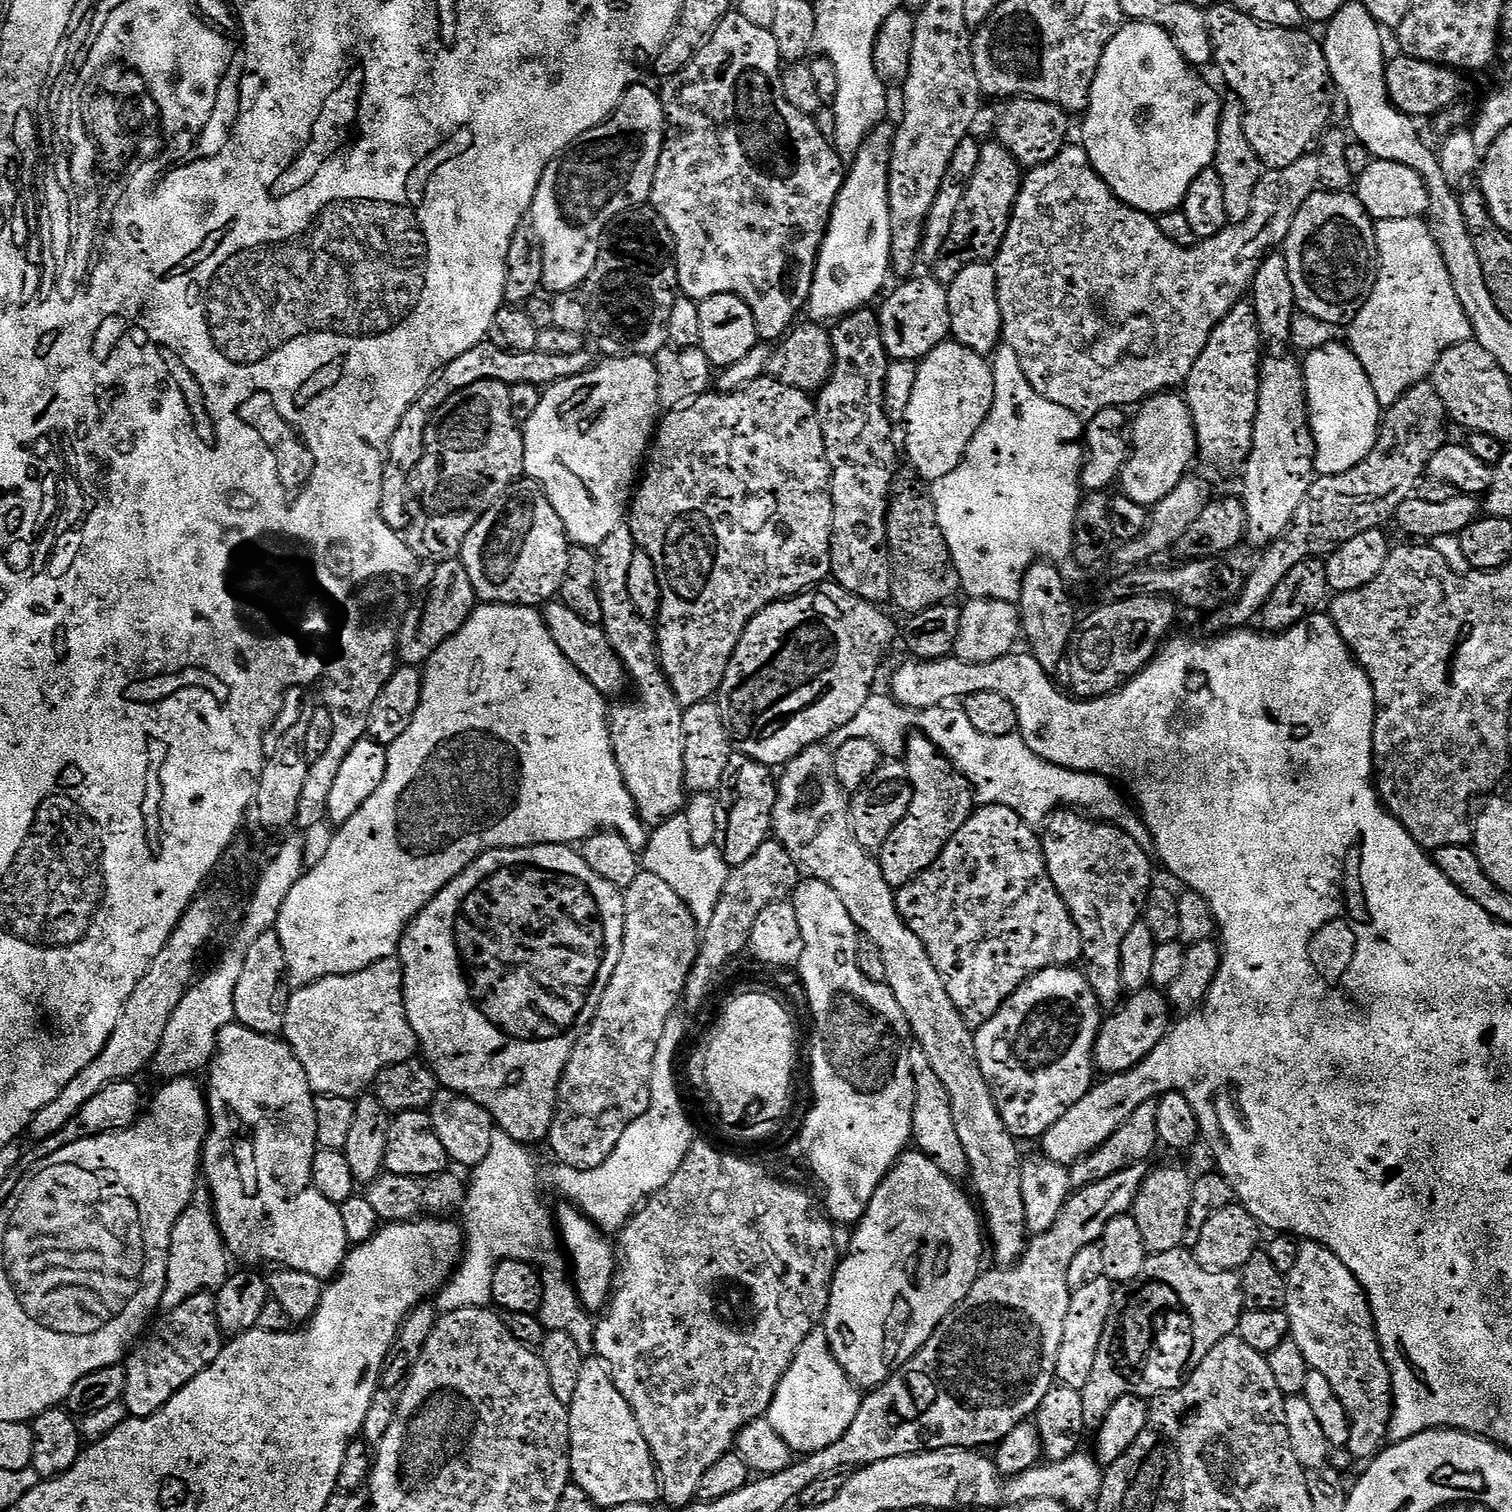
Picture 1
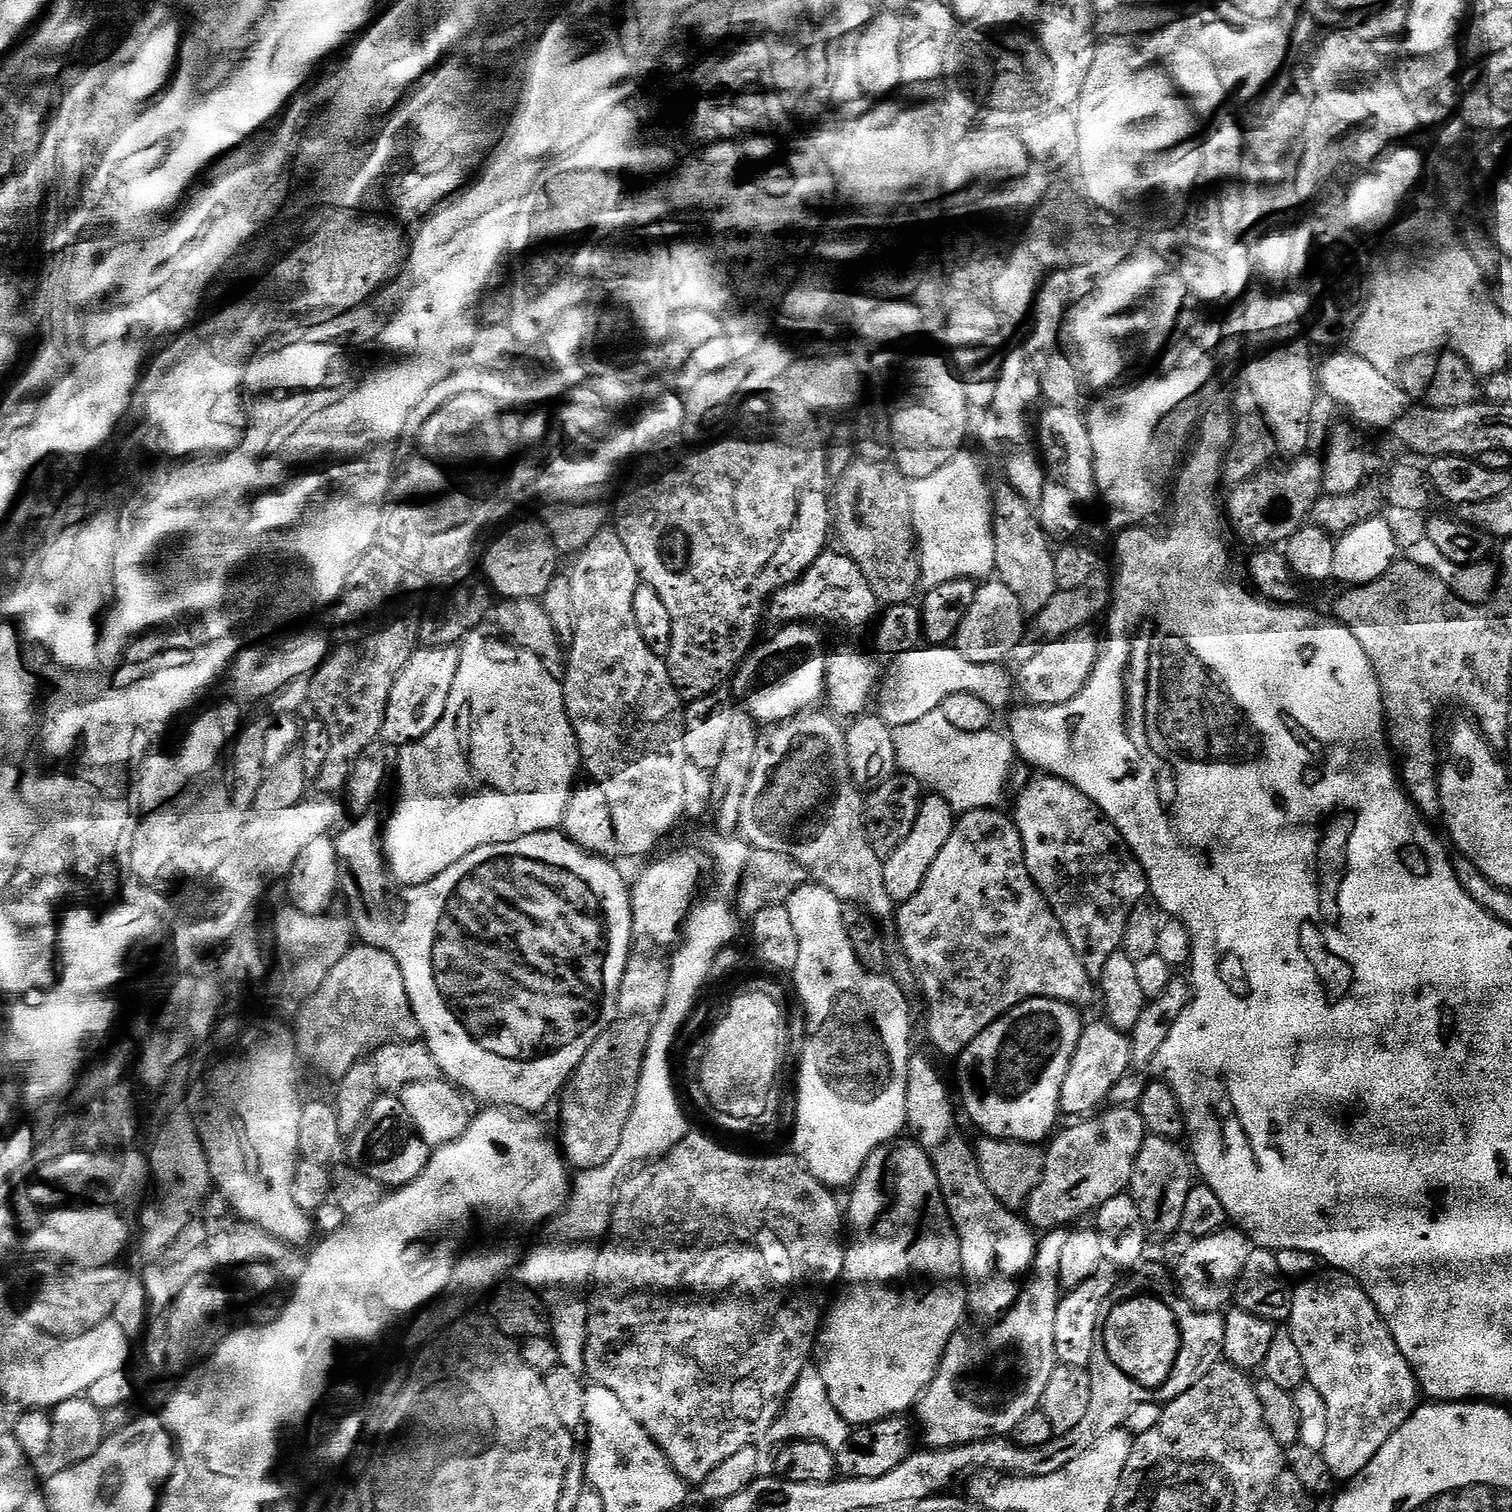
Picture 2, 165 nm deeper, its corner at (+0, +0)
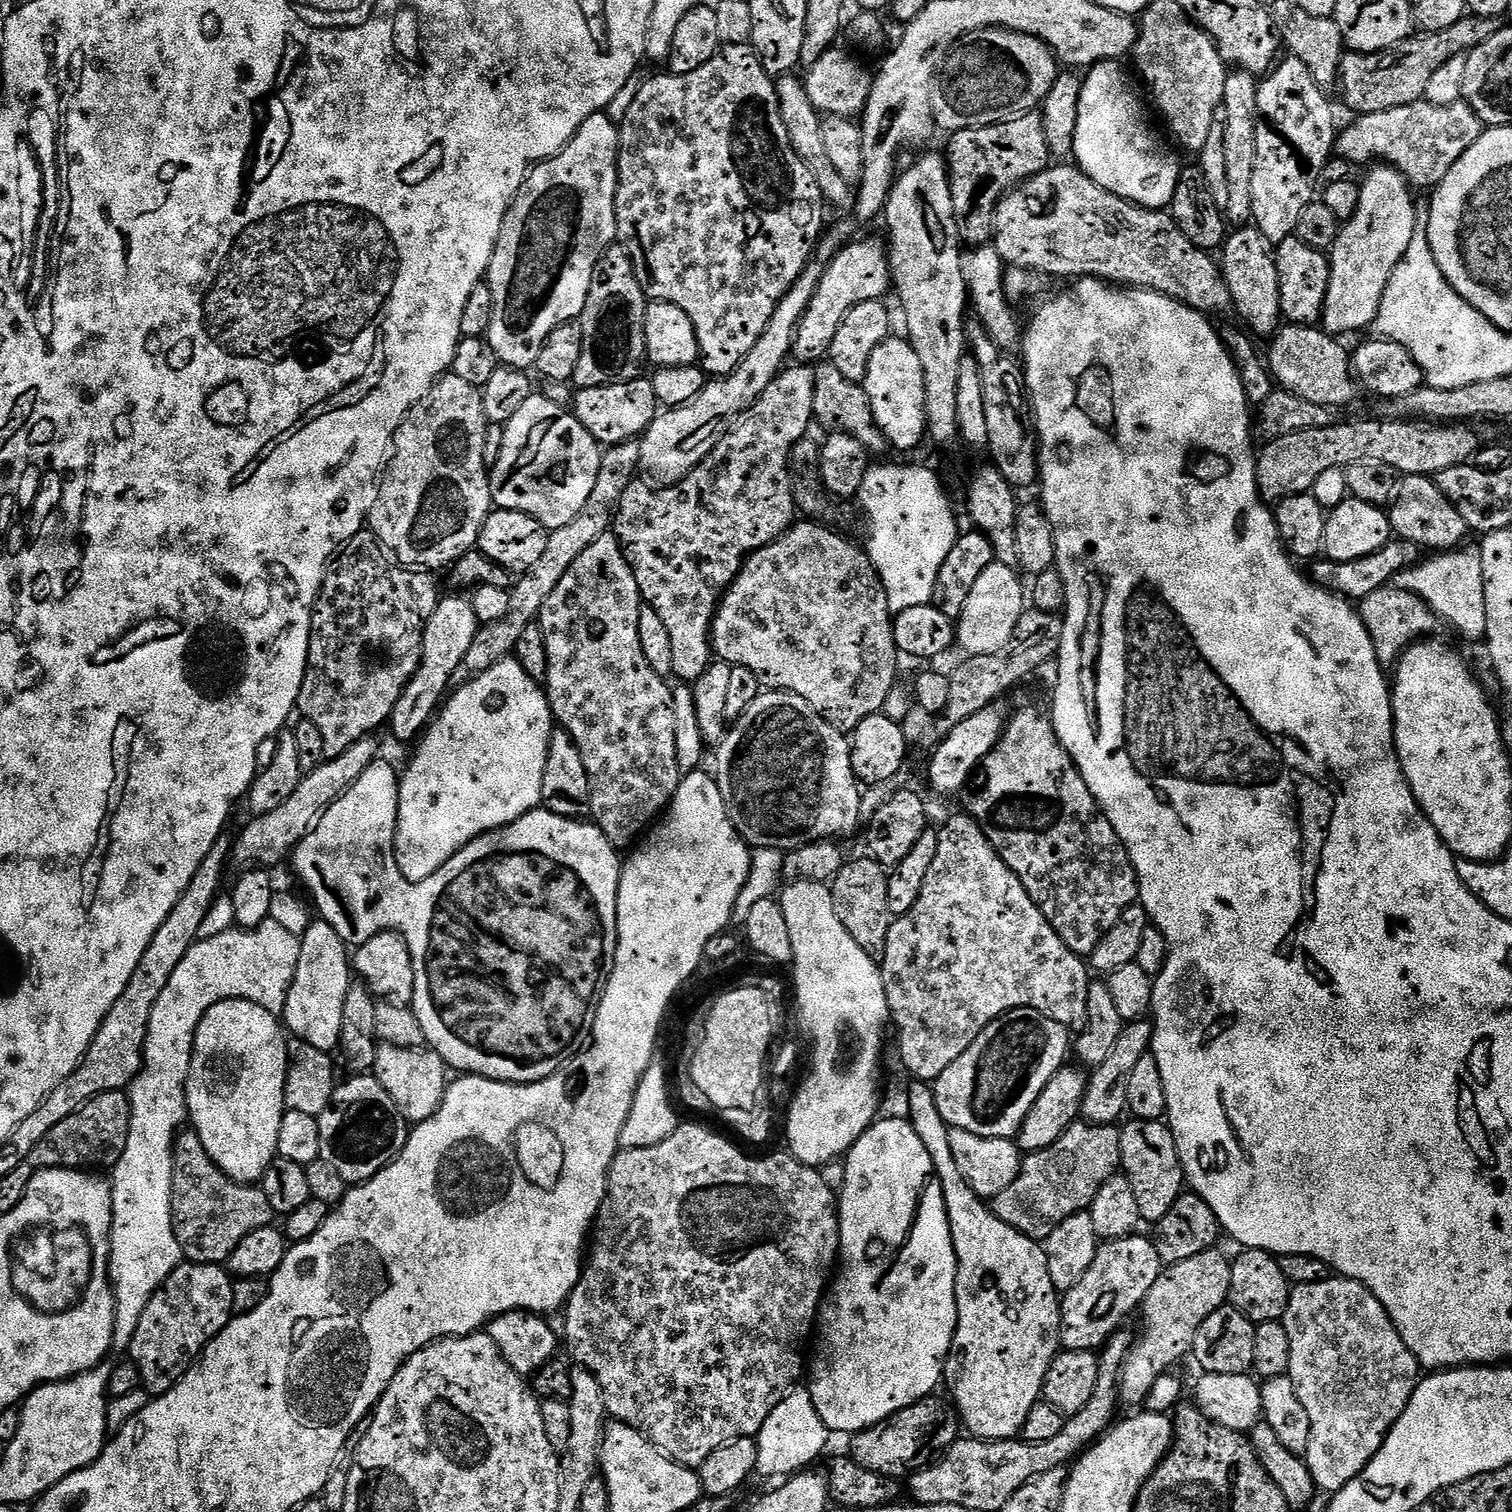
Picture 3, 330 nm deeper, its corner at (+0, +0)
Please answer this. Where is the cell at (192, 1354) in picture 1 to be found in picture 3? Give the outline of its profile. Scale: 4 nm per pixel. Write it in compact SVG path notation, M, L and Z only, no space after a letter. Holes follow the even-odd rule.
M182 1262L176 1269L168 1275L166 1282L162 1282L162 1286L150 1298L150 1302L146 1306L146 1310L142 1310L142 1318L138 1318L138 1330L134 1330L134 1338L130 1342L127 1355L130 1357L131 1363L136 1365L140 1371L140 1382L143 1390L148 1393L149 1397L155 1398L166 1394L171 1388L180 1381L180 1379L192 1369L193 1364L197 1363L200 1355L204 1353L204 1347L211 1342L218 1334L222 1334L222 1330L234 1318L232 1312L232 1303L236 1300L236 1292L232 1289L234 1283L233 1277L221 1265L218 1264L194 1264L191 1262Z

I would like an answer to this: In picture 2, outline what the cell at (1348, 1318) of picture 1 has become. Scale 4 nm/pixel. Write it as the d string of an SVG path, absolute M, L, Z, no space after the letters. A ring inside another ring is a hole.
M1335 1270L1325 1271L1325 1276L1321 1274L1313 1275L1311 1278L1305 1278L1295 1285L1292 1294L1292 1315L1290 1317L1290 1331L1294 1338L1294 1343L1298 1345L1298 1350L1302 1354L1302 1366L1307 1383L1314 1386L1314 1390L1318 1390L1318 1394L1322 1394L1322 1402L1326 1404L1326 1440L1323 1446L1324 1461L1330 1469L1333 1477L1337 1481L1351 1481L1353 1478L1359 1477L1364 1469L1368 1467L1368 1463L1372 1461L1378 1454L1378 1450L1382 1450L1382 1446L1393 1436L1401 1426L1407 1422L1409 1416L1416 1411L1418 1407L1418 1389L1416 1386L1416 1376L1412 1373L1412 1367L1406 1362L1406 1358L1402 1358L1402 1350L1398 1350L1398 1346L1394 1342L1394 1338L1390 1334L1388 1324L1378 1314L1378 1310L1370 1302L1367 1294L1360 1289L1360 1285L1352 1279L1346 1272L1337 1272Z

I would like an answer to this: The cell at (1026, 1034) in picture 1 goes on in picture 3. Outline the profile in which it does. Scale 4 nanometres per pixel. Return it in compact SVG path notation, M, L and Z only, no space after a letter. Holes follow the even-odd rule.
M1015 1008L1005 1012L990 1022L990 1026L978 1034L970 1050L966 1050L962 1058L950 1062L950 1066L946 1066L946 1070L942 1070L934 1082L938 1114L942 1114L949 1129L970 1130L970 1134L978 1134L982 1138L1011 1140L1019 1133L1034 1102L1038 1102L1038 1094L1046 1090L1046 1082L1050 1082L1050 1078L1065 1067L1067 1060L1064 1059L1067 1056L1070 1056L1070 1033L1067 1028L1054 1022L1054 1018L1046 1018L1046 1014L1033 1008Z

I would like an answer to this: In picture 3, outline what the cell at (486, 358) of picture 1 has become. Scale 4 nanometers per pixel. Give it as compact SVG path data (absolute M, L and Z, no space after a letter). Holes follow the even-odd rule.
M641 378L625 384L603 384L593 388L581 388L575 393L574 415L590 430L596 443L601 446L627 444L643 437L652 419L658 415L658 405L651 379Z

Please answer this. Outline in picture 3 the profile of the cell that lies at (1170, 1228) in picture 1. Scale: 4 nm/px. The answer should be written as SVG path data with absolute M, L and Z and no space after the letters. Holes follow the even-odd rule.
M1135 1118L1129 1121L1120 1128L1120 1167L1130 1186L1134 1186L1141 1221L1155 1222L1166 1218L1174 1202L1185 1191L1184 1167L1180 1164L1174 1134L1167 1123Z

